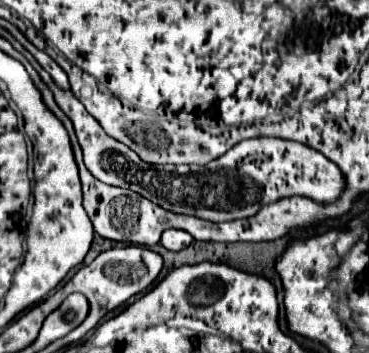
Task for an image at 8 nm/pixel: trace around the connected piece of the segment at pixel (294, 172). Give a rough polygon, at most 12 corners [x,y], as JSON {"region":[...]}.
{"region":[[53,88],[89,172],[209,222],[283,196],[333,202],[339,168],[281,138],[147,164]]}

